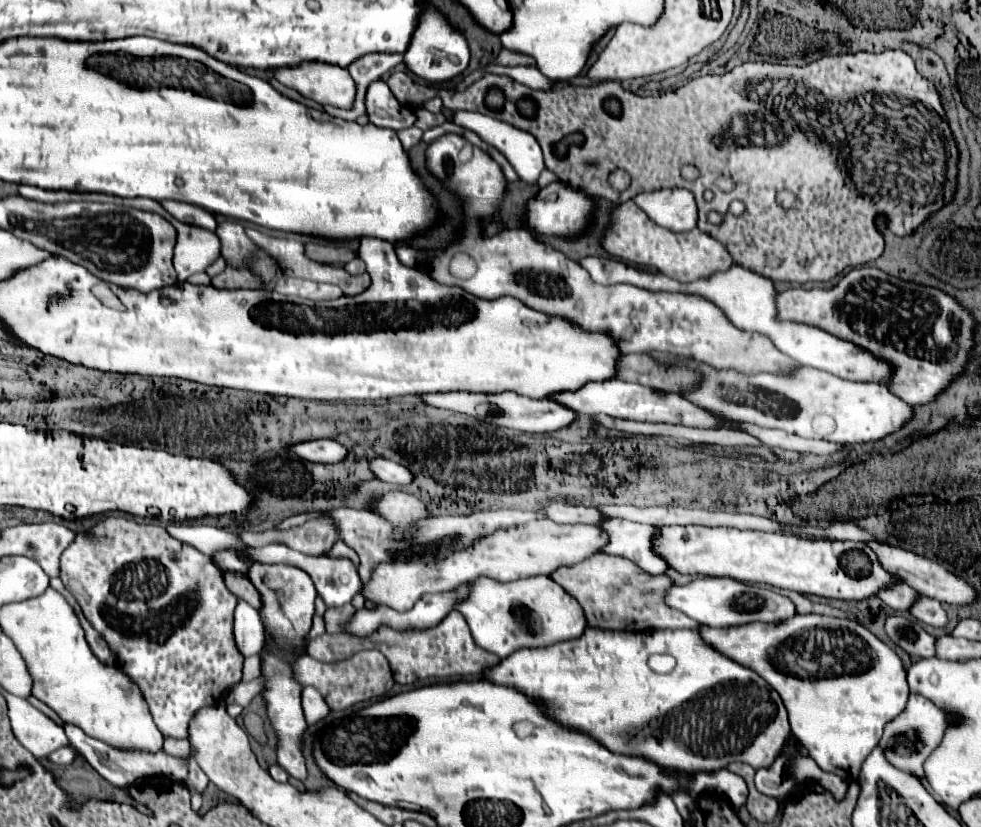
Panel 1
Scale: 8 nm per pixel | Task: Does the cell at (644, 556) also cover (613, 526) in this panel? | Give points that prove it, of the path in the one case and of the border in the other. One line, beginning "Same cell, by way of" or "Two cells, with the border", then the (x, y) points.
Same cell, by way of (633, 541)

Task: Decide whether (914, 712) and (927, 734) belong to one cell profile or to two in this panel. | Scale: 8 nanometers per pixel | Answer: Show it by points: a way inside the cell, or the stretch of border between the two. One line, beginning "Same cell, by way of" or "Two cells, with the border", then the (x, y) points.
Same cell, by way of (927, 722)

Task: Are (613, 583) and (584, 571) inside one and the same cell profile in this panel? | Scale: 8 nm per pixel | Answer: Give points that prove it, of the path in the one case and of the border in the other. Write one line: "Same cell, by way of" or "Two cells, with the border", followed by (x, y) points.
Same cell, by way of (601, 575)

